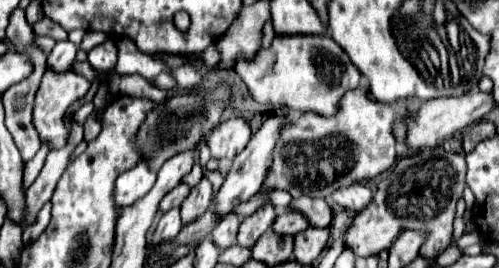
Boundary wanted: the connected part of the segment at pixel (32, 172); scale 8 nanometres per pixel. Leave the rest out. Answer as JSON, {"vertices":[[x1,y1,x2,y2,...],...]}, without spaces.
{"vertices":[[42,143,40,149,33,157,33,159,25,163,23,171,24,190,27,190,27,188,35,181,35,179,39,175,49,150,50,149,48,148,48,145]]}

